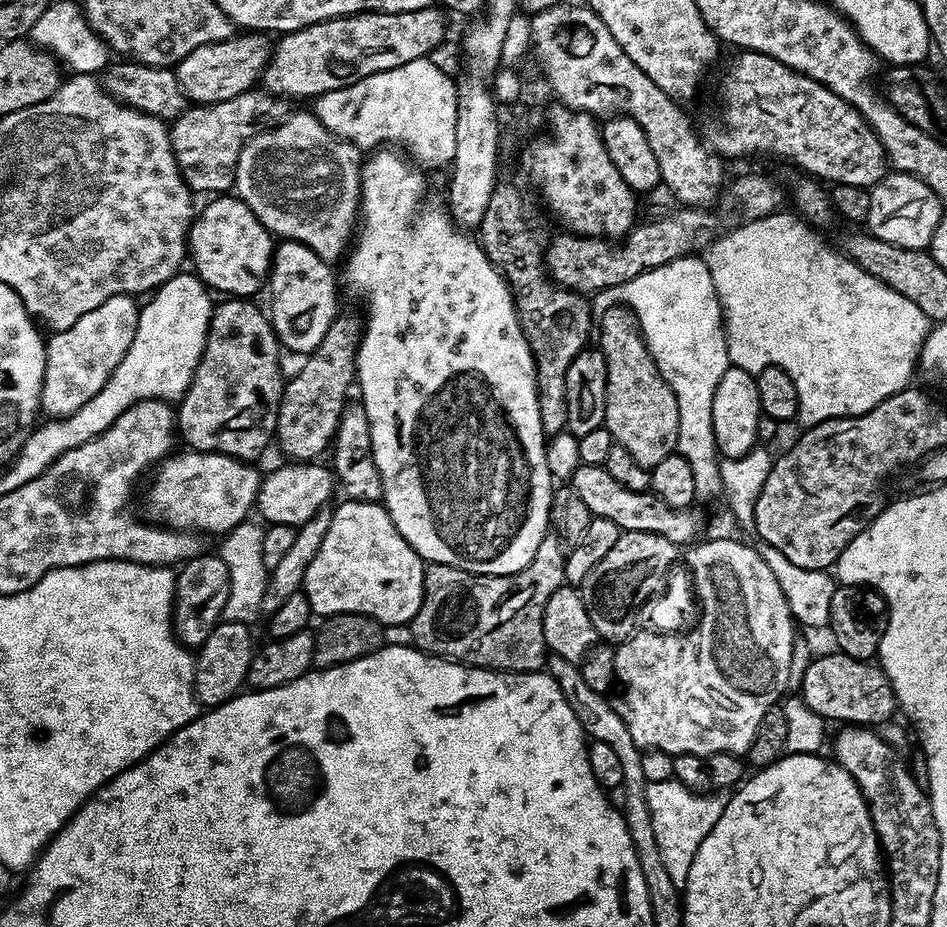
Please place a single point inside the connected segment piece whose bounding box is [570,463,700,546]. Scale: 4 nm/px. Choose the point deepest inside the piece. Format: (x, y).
(632, 511)

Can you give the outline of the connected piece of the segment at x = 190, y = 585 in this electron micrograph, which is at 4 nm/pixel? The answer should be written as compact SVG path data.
M201 554L187 561L176 572L176 597L172 603L172 630L176 639L189 650L199 649L210 638L212 629L221 623L223 607L230 594L230 573L218 554Z

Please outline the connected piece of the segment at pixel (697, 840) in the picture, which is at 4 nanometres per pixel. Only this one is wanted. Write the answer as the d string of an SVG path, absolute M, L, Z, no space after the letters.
M675 778L666 782L645 783L644 797L646 806L650 806L650 822L654 822L654 839L658 841L658 854L662 854L662 866L666 866L674 886L683 890L690 874L690 862L694 862L694 854L698 846L702 846L702 838L706 838L706 834L714 830L714 822L722 818L725 797L720 794L691 792Z

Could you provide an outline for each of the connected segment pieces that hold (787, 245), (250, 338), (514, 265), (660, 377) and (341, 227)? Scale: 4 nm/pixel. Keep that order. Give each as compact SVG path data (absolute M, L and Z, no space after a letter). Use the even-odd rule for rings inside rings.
M777 210L771 212L769 216L763 216L757 220L737 223L738 226L733 232L728 232L725 236L717 235L703 253L702 259L710 270L710 278L714 278L714 290L720 299L731 367L740 368L751 374L766 370L770 366L778 366L782 369L796 383L800 403L798 420L799 423L802 422L801 425L821 424L831 420L834 416L861 416L863 412L869 412L871 408L878 406L878 402L909 387L911 380L908 379L911 378L912 372L914 376L917 371L920 351L930 331L930 321L926 318L926 314L922 314L922 310L918 310L918 306L914 306L914 302L910 302L910 298L902 298L902 294L898 294L898 290L894 290L878 278L866 274L866 270L862 270L833 245L832 249L816 233L819 231L807 220L801 218L795 211L784 211Z
M224 298L224 300L215 305L210 318L210 326L208 327L208 337L206 338L206 346L202 358L198 362L198 366L194 370L194 378L190 382L190 386L185 390L184 395L178 401L178 436L185 440L189 449L198 452L220 452L224 456L233 456L235 460L245 462L256 462L256 459L267 450L268 444L273 443L276 435L276 423L278 422L278 406L280 399L284 393L285 377L280 377L280 352L282 353L282 345L276 339L275 332L272 331L272 321L258 305L252 304L248 298Z
M504 182L497 183L496 189L490 194L490 204L486 206L486 214L482 214L482 222L478 229L478 239L480 241L481 248L484 249L486 258L497 268L504 276L504 281L508 284L509 290L512 292L512 301L516 307L516 313L518 314L518 322L522 326L522 334L526 338L526 342L530 346L532 351L532 357L536 363L536 389L538 390L538 416L542 418L542 430L544 431L545 437L553 436L559 432L565 431L568 427L566 422L566 370L570 370L570 362L574 362L574 358L578 358L578 354L583 352L585 348L589 347L590 340L588 335L593 335L594 332L594 308L590 303L587 295L572 292L568 288L564 288L561 284L555 284L552 281L552 277L549 276L547 268L544 267L544 254L546 251L545 245L540 245L540 240L536 237L536 232L532 229L530 221L524 217L524 196L515 188L512 184L504 184Z
M617 306L608 308L605 312L599 313L598 336L599 332L600 341L598 341L598 347L600 353L606 358L606 414L604 415L604 427L610 430L610 434L615 443L621 444L625 450L629 451L640 466L650 470L654 466L658 466L658 462L662 462L662 458L671 456L676 452L676 443L678 442L678 422L680 421L678 398L674 394L674 390L670 390L670 386L664 381L664 375L658 370L658 366L654 362L654 358L650 354L650 350L646 346L643 336L640 335L640 323L636 321L636 316L633 314L632 309Z
M293 111L281 124L244 141L236 163L234 192L254 210L273 237L293 240L308 246L318 258L336 262L349 251L358 228L361 167L362 152L355 144L335 136L311 111Z

